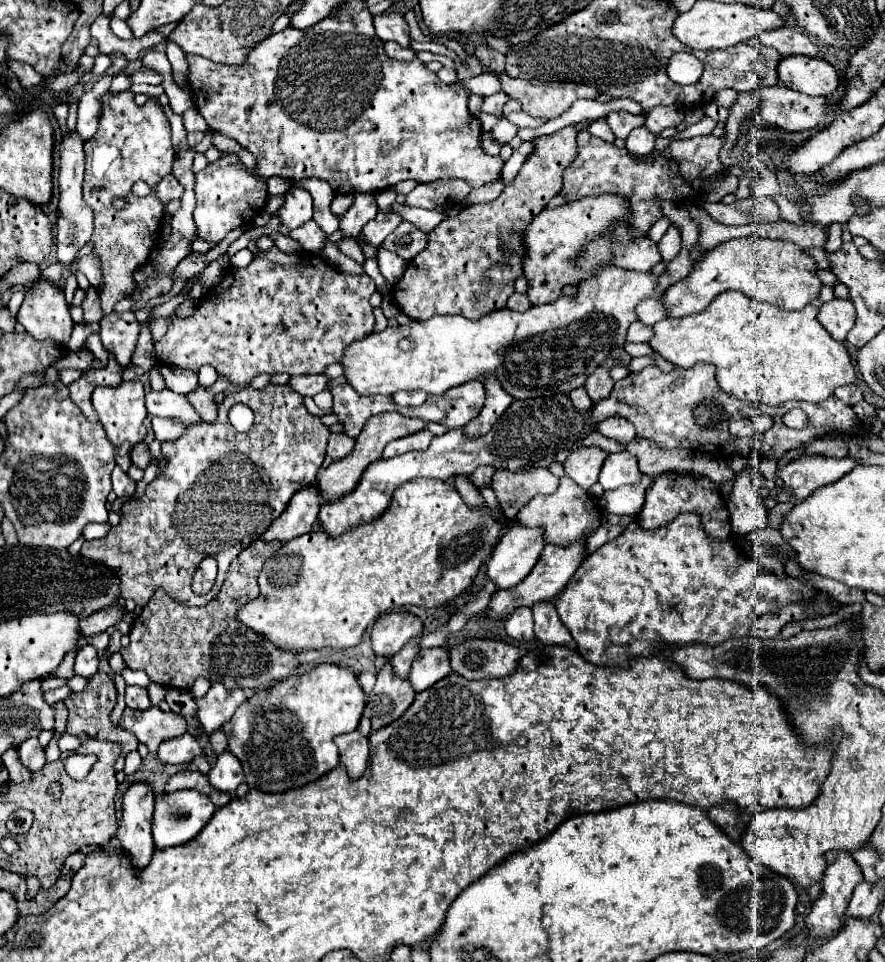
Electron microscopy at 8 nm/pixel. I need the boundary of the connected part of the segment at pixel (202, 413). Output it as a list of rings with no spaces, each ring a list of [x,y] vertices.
[[[219,377],[217,383],[213,387],[199,387],[193,393],[187,395],[189,403],[193,405],[193,409],[197,411],[197,415],[201,417],[201,421],[215,421],[217,419],[217,403],[215,403],[215,395],[221,391],[227,391],[231,387],[231,383],[225,377]]]

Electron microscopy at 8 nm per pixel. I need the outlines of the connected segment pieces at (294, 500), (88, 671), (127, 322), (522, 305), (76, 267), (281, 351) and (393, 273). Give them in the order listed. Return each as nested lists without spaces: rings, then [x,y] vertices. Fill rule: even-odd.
[[[315,483],[309,485],[307,489],[299,489],[299,493],[291,497],[281,517],[275,523],[271,523],[271,529],[263,533],[263,539],[265,541],[277,539],[277,541],[287,543],[303,533],[313,531],[321,503],[323,503],[323,497]]]
[[[85,645],[77,651],[75,657],[75,675],[81,677],[91,677],[95,675],[99,669],[99,657],[97,657],[97,649],[93,645]]]
[[[131,311],[111,313],[101,319],[101,343],[111,355],[115,355],[123,369],[131,363],[131,355],[135,351],[139,334],[140,325]]]
[[[513,293],[509,299],[507,299],[507,307],[509,309],[515,309],[515,311],[525,311],[531,307],[531,301],[527,299],[525,293]]]
[[[93,253],[64,266],[71,274],[84,274],[90,285],[97,290],[103,285],[101,263],[98,257],[96,257]]]
[[[273,247],[257,255],[247,267],[233,267],[219,285],[207,297],[197,303],[197,309],[191,317],[171,315],[171,323],[161,341],[155,343],[155,357],[163,365],[181,367],[199,371],[201,365],[213,365],[219,375],[225,375],[233,385],[249,385],[253,377],[261,373],[323,373],[329,365],[343,359],[339,351],[339,341],[345,345],[353,339],[361,339],[373,333],[373,309],[369,297],[375,291],[371,277],[349,275],[335,271],[321,255],[313,253],[293,253],[287,255],[281,249]]]
[[[379,247],[377,261],[379,261],[379,269],[381,269],[383,277],[387,279],[387,283],[397,283],[403,277],[405,267],[407,267],[407,261],[403,261],[399,255],[395,255],[383,247]]]

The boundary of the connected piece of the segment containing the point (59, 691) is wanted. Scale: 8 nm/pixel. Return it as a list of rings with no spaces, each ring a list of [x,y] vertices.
[[[63,685],[63,687],[57,687],[57,689],[47,691],[47,693],[45,693],[45,701],[47,701],[49,705],[55,705],[55,703],[63,701],[63,699],[65,699],[69,693],[71,693],[71,689],[69,689],[67,685]]]

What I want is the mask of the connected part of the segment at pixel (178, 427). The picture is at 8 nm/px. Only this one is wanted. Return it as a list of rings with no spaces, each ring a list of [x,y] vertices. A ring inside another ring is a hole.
[[[153,417],[152,429],[155,439],[162,442],[178,439],[185,432],[186,426],[176,420]]]

